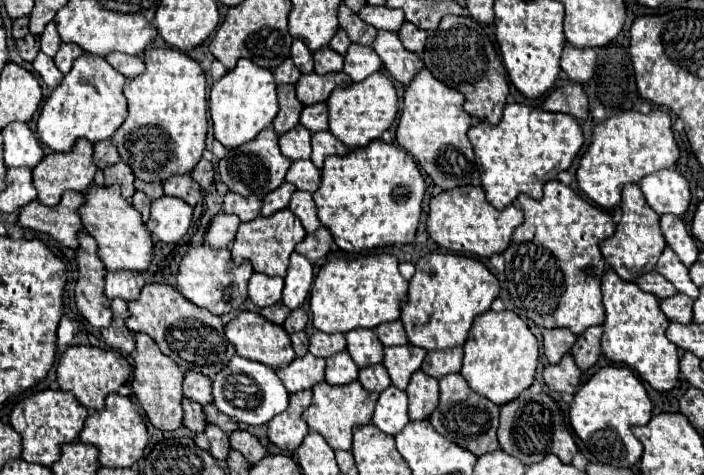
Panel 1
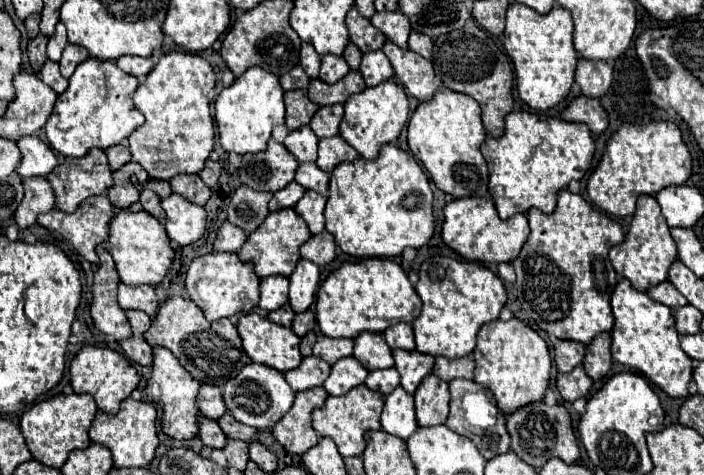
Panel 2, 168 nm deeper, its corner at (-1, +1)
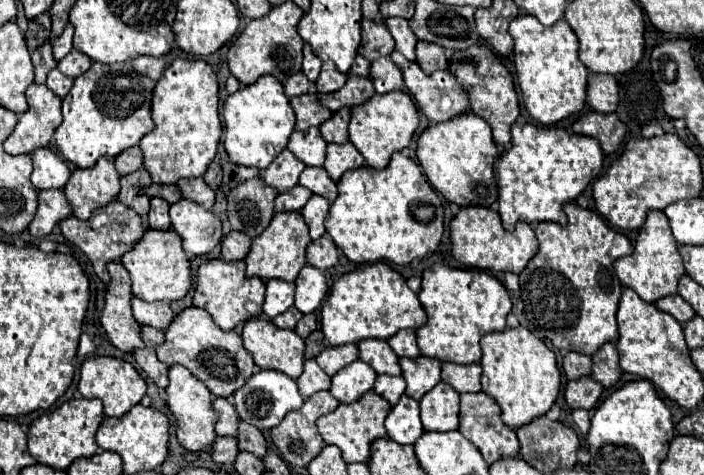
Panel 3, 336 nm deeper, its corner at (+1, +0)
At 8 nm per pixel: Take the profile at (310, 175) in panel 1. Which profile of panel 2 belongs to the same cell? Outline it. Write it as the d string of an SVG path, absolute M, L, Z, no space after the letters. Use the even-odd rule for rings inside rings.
M301 164L297 174L295 174L295 180L305 186L307 190L315 190L323 196L327 196L327 190L329 190L329 174L319 170L317 164Z

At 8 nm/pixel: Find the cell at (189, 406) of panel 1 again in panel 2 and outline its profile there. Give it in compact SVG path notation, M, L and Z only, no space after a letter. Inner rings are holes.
M199 414L199 438L209 448L221 448L223 444L227 444L227 436L219 428L219 424L215 420L201 416L201 414Z

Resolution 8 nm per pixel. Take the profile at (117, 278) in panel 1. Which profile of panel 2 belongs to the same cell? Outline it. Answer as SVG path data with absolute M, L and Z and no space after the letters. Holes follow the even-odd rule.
M119 284L119 306L123 310L143 310L149 316L155 316L159 310L159 300L155 288L151 286L127 286Z

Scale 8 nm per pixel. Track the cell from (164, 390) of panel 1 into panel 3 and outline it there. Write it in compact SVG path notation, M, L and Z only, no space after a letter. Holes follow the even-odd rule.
M181 365L169 367L169 385L167 385L165 393L167 393L167 407L175 419L175 435L179 439L179 443L189 451L211 449L211 443L217 437L215 427L213 427L215 411L211 409L213 393Z

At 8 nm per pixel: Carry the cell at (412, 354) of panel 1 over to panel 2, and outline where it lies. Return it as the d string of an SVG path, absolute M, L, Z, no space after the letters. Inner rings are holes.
M393 350L393 358L395 358L395 368L401 374L401 386L409 392L415 394L417 386L421 384L421 380L431 374L435 358L429 354L421 354L421 352L407 352L407 350Z

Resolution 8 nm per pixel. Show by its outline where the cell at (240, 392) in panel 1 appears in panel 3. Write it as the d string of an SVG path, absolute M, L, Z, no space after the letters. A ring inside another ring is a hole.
M281 371L253 373L245 381L245 385L239 387L229 399L235 405L239 419L249 423L249 425L255 425L261 431L277 427L289 411L295 411L295 409L299 409L303 405L303 397L299 395L295 381L291 377L287 377L285 373L281 373Z

